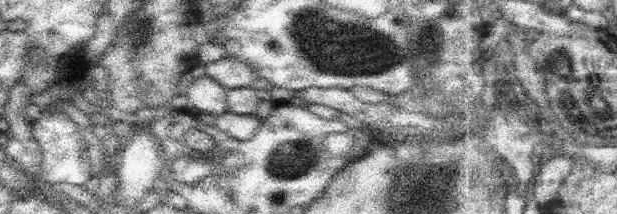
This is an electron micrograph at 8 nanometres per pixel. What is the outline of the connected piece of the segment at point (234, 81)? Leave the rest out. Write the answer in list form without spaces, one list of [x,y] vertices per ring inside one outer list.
[[[223,58],[205,66],[206,75],[223,84],[228,90],[251,87],[253,82],[259,79],[257,70],[254,70],[249,62],[243,62],[240,59]]]

